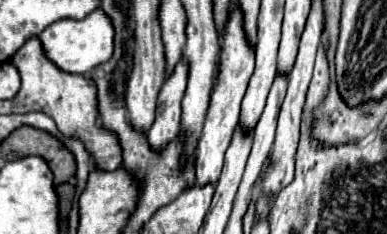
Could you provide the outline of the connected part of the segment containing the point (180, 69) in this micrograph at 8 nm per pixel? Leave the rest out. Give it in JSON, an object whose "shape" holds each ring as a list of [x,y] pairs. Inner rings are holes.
{"shape":[[[181,58],[175,64],[175,70],[171,74],[167,74],[167,78],[159,90],[155,122],[151,124],[151,128],[147,132],[149,144],[155,148],[165,146],[169,140],[173,140],[179,134],[181,100],[185,94],[187,76],[189,76],[189,62],[185,58]]]}

